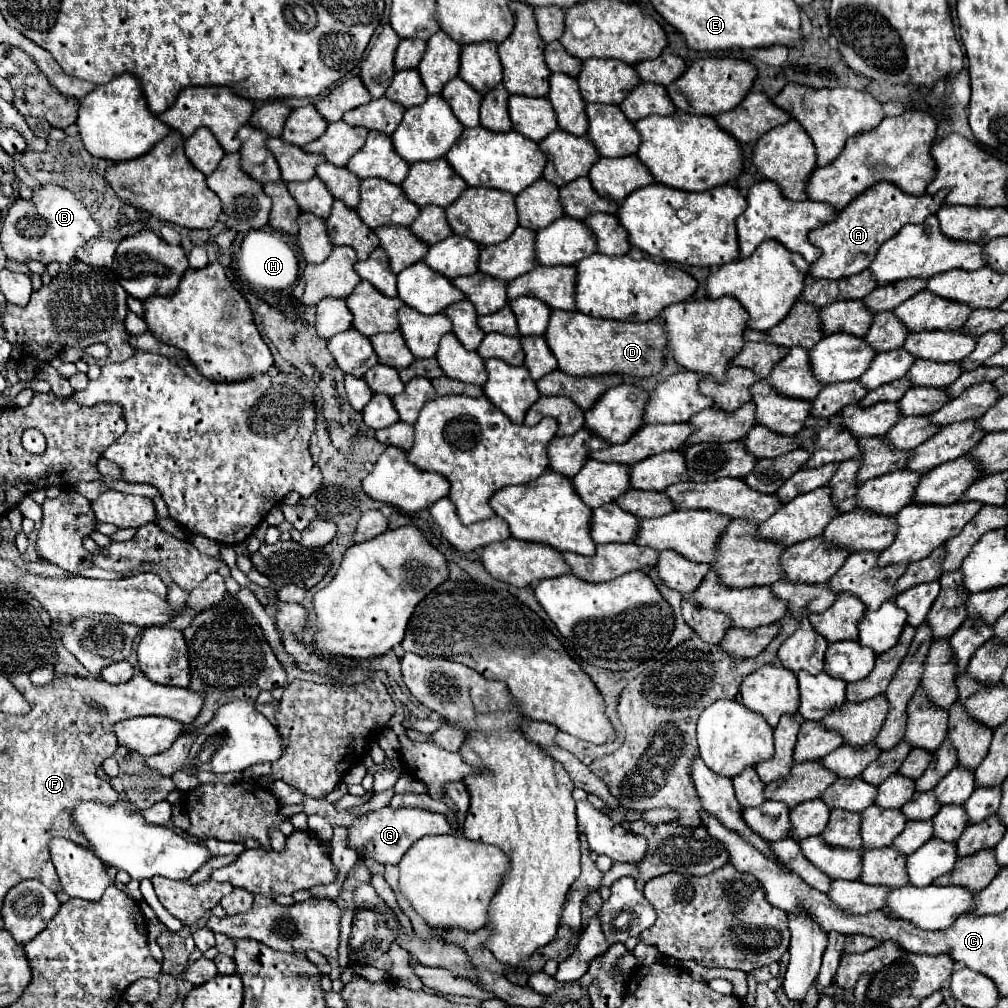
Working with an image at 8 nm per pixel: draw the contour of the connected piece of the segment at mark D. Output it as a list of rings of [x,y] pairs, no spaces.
[[[552,311],[546,341],[558,359],[558,369],[576,377],[620,373],[642,379],[658,375],[662,371],[666,353],[666,335],[660,321],[620,323],[610,319],[596,319],[580,311]]]

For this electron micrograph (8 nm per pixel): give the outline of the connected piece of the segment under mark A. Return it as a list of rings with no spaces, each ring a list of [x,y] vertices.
[[[888,181],[872,185],[868,191],[858,195],[844,211],[840,211],[840,215],[832,223],[814,229],[808,235],[810,243],[822,249],[822,257],[810,265],[810,275],[818,279],[842,279],[862,273],[870,267],[880,245],[894,237],[902,225],[924,223],[926,217],[936,215],[944,203],[944,195],[948,195],[948,191],[938,191],[936,195],[924,193],[914,197]]]

